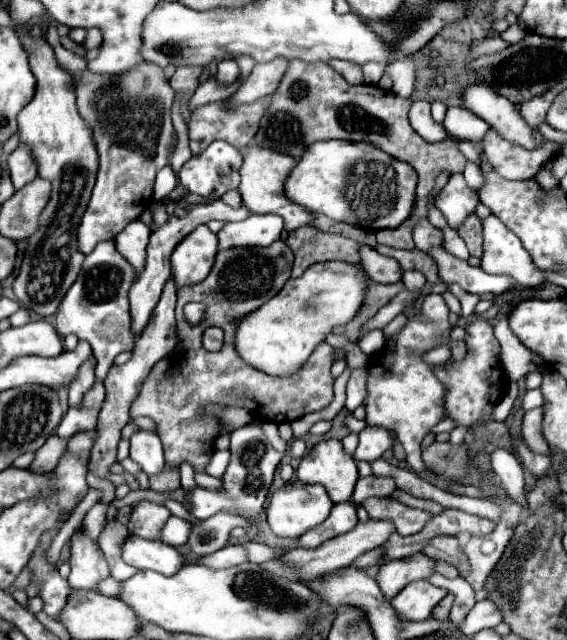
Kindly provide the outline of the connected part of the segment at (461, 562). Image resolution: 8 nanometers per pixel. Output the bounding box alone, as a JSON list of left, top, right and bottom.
[425,537,469,571]

